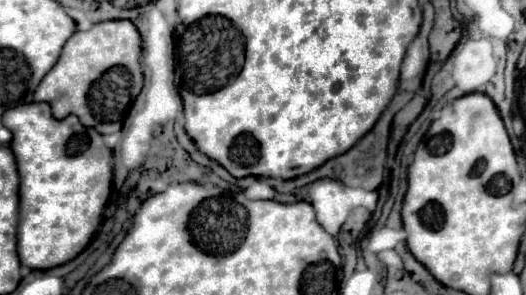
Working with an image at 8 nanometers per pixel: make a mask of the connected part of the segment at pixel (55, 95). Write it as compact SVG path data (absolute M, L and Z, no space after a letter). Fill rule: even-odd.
M101 21L93 23L92 25L87 26L87 29L85 30L79 29L67 39L67 43L65 43L65 47L63 47L63 51L61 51L59 61L57 61L55 67L41 79L39 87L37 87L35 93L33 93L33 99L35 99L35 101L45 101L45 103L49 103L49 105L51 105L51 113L53 113L55 119L65 119L67 115L73 113L73 115L79 117L79 121L81 121L85 127L93 127L93 129L97 129L101 135L117 133L117 131L121 131L123 121L125 121L125 117L127 117L127 111L129 111L129 107L131 107L131 103L133 103L133 93L139 93L139 91L141 91L143 73L141 73L139 59L141 59L141 37L139 37L139 33L137 33L137 29L135 29L135 25L133 25L131 21Z

